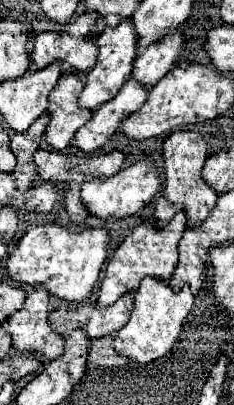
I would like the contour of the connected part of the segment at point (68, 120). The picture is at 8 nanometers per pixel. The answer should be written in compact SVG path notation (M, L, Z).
M64 73L50 93L50 125L46 127L46 143L56 151L68 147L76 131L92 117L90 109L78 107L82 87L84 83L76 73Z

